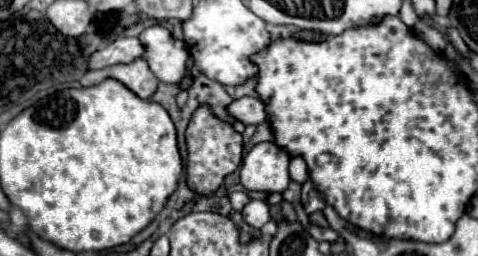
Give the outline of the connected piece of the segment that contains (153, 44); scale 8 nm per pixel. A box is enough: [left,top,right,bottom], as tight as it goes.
[139,25,189,83]

